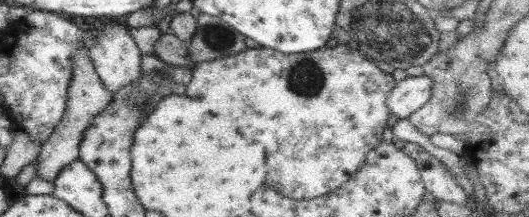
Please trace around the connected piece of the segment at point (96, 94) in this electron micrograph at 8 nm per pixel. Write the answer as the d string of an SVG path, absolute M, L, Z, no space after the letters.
M81 43L72 54L72 77L67 87L65 114L51 137L42 144L39 159L35 161L35 165L38 167L35 177L53 182L63 168L79 159L80 146L84 138L83 134L93 125L95 118L107 109L107 105L112 102L113 96L114 94L107 90L97 74L90 59L90 52Z

